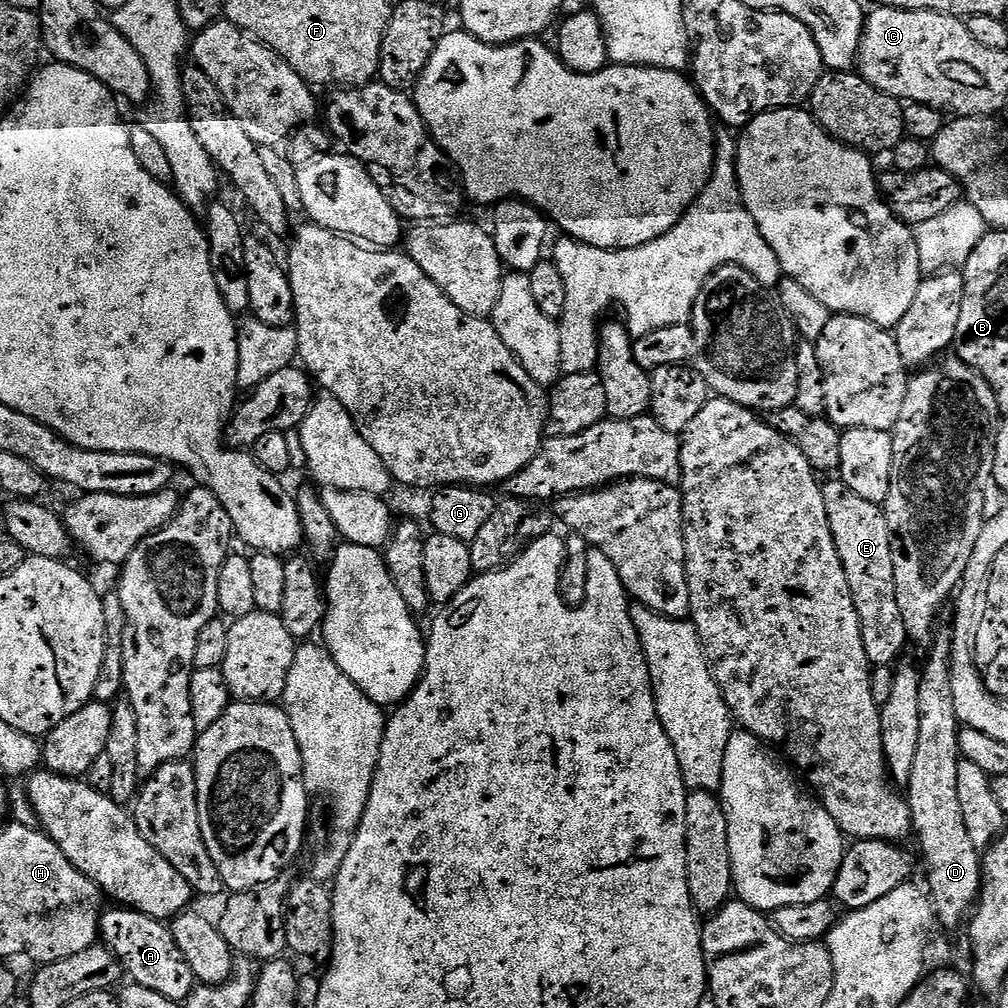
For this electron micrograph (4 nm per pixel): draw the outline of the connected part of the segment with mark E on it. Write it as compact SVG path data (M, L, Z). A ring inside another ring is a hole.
M832 479L829 484L823 485L826 514L830 518L830 530L834 534L834 546L838 550L838 558L842 558L842 566L846 570L846 578L850 582L854 606L858 610L858 618L862 626L862 646L866 646L866 658L869 665L886 668L895 665L903 657L900 655L903 654L904 647L909 647L910 644L902 622L902 614L898 610L898 594L894 586L892 535L881 505L866 502L866 498L854 494L854 490L850 490L850 486L846 486L843 480Z

